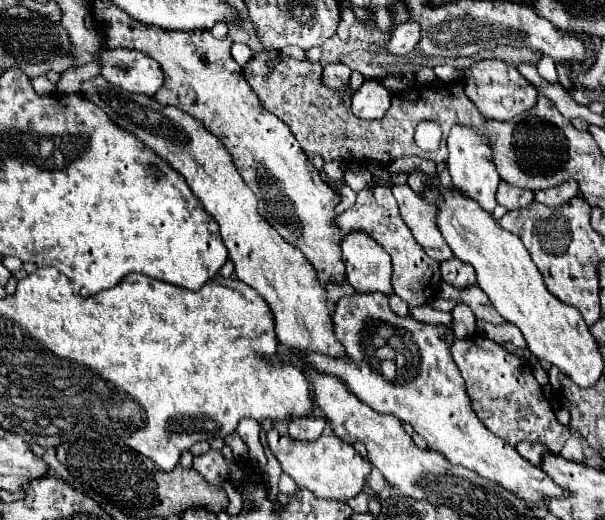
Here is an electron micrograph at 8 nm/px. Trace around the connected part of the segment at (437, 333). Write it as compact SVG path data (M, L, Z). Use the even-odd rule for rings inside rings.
M353 294L345 296L337 302L337 310L333 314L335 322L335 336L345 346L347 358L329 358L321 354L307 354L305 360L315 366L319 372L335 374L341 378L347 388L367 406L371 406L375 412L397 416L401 422L409 422L413 430L423 436L431 450L443 454L451 464L465 466L473 472L477 472L481 478L497 482L505 490L517 494L521 500L539 504L547 498L561 498L569 496L563 488L559 488L539 466L533 466L527 462L515 446L507 444L503 438L497 438L491 430L487 430L481 420L475 416L465 382L457 370L457 364L451 358L451 344L455 340L453 330L449 326L433 326L419 320L413 320L411 316L397 316L391 312L387 296L385 294Z

